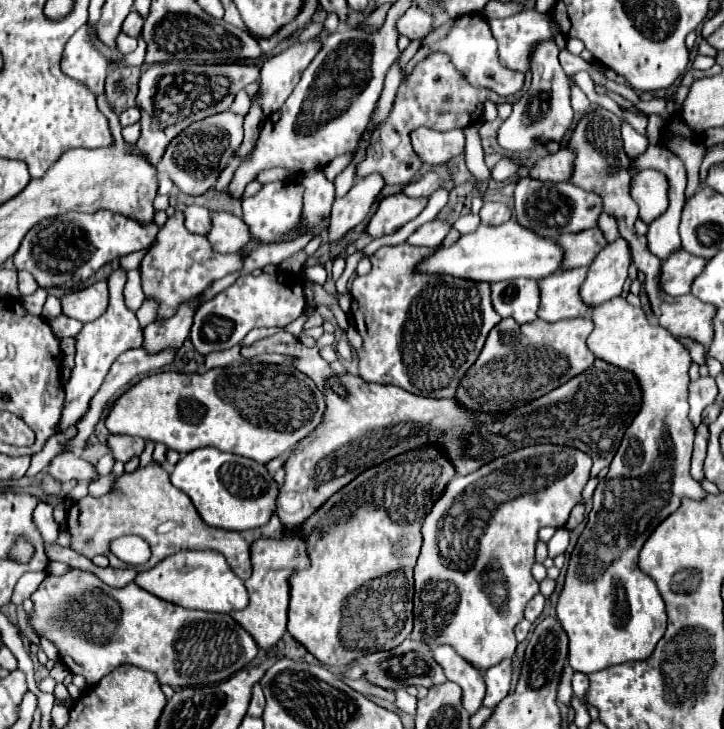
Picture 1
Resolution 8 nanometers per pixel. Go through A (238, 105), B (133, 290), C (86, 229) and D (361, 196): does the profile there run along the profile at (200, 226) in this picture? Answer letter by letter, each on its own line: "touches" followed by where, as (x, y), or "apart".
A: apart
B: apart
C: apart
D: apart

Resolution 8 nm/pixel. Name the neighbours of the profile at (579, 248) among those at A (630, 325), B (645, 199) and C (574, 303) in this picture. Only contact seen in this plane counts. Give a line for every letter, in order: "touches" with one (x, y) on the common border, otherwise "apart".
A: apart
B: apart
C: touches (574, 267)

